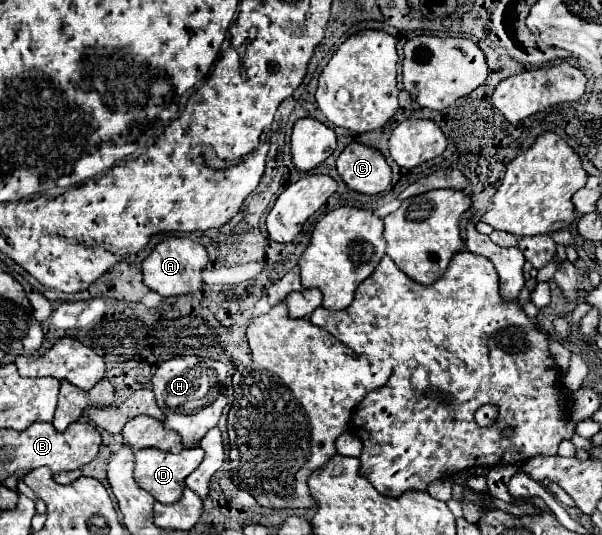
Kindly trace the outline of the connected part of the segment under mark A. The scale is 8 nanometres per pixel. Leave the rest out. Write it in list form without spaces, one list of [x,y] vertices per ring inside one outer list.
[[[167,237],[157,247],[143,259],[141,271],[143,271],[143,281],[149,289],[157,291],[163,297],[173,297],[173,295],[185,295],[185,293],[195,293],[201,289],[201,269],[207,265],[209,257],[203,245],[187,239],[187,237]]]

